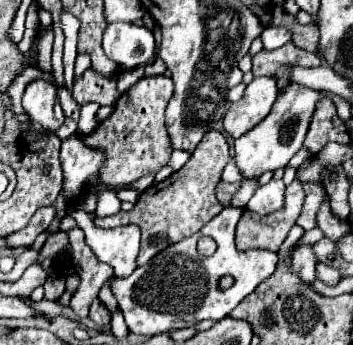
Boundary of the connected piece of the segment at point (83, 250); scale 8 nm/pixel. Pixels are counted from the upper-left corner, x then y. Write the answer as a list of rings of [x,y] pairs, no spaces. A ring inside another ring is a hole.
[[[73,228],[67,232],[69,244],[73,244],[73,256],[75,256],[75,270],[79,276],[79,288],[75,290],[71,298],[71,308],[77,316],[87,318],[91,302],[97,298],[101,284],[105,278],[109,278],[111,270],[109,266],[97,262],[93,254],[89,254],[89,246],[85,246],[85,234],[81,228]]]

